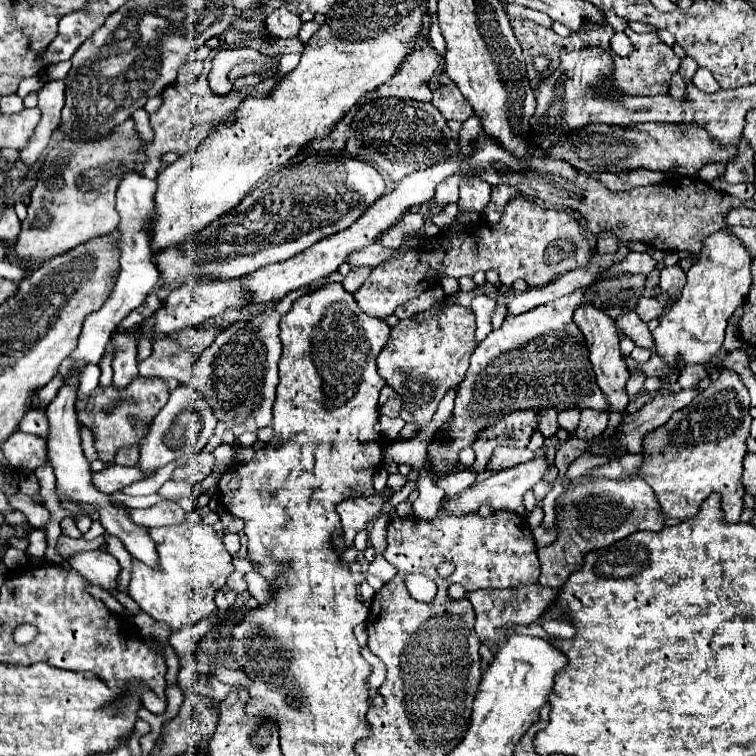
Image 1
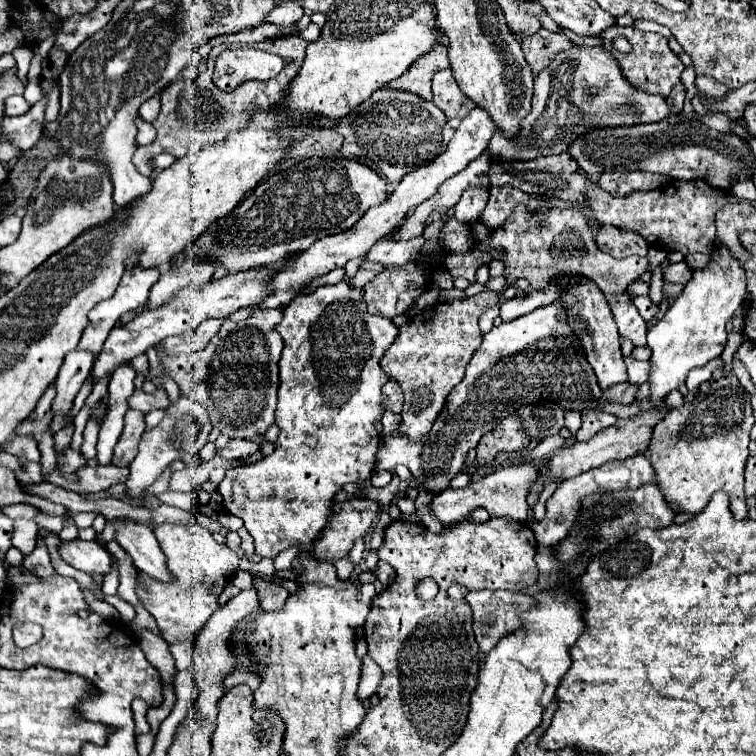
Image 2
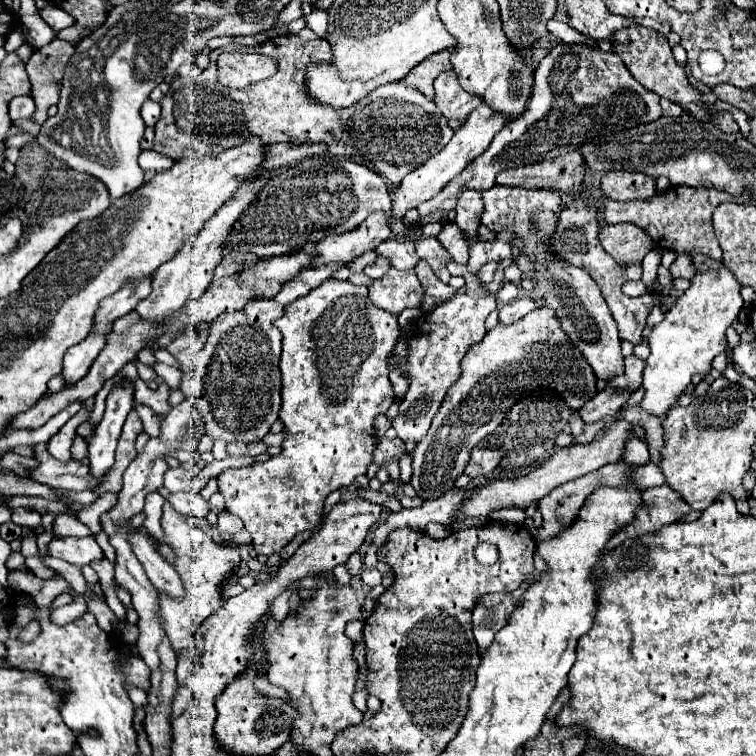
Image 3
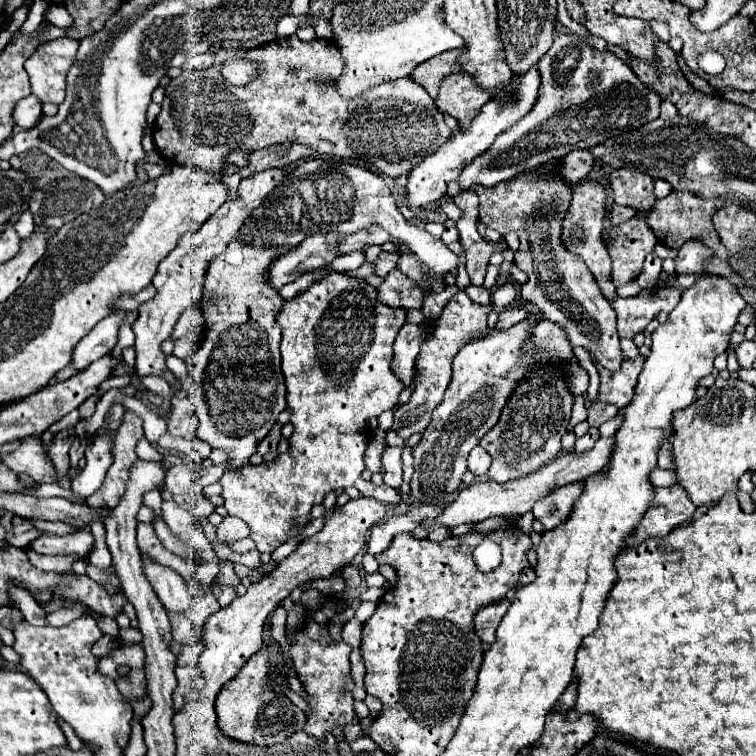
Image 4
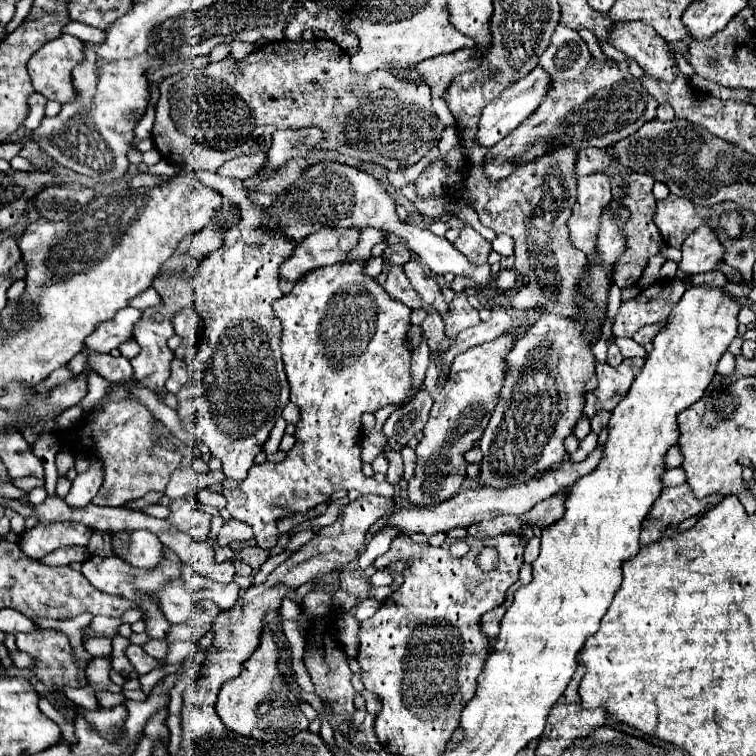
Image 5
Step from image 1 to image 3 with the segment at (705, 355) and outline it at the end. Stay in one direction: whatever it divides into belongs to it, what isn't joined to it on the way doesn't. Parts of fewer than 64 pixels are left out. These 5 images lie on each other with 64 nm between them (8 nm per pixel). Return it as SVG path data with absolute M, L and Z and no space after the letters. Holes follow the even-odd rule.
M722 263L717 269L710 269L706 272L698 271L691 279L690 288L676 300L676 306L666 312L666 318L656 324L648 336L648 346L650 346L650 356L646 360L646 368L642 374L642 388L644 388L644 398L640 402L640 408L656 418L666 418L670 408L676 406L678 398L686 394L686 388L692 384L692 376L700 374L706 376L712 370L712 360L720 352L728 348L726 342L726 330L732 326L740 310L744 307L744 300L740 294L741 284L736 280L734 274Z

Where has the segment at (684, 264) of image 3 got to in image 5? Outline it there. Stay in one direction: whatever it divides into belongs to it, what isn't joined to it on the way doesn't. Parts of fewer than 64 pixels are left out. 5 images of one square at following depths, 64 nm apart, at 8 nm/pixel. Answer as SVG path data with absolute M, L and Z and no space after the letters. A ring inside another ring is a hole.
M704 222L698 230L694 230L682 244L682 262L678 264L686 274L708 272L718 266L724 256L724 246L714 234L708 222Z

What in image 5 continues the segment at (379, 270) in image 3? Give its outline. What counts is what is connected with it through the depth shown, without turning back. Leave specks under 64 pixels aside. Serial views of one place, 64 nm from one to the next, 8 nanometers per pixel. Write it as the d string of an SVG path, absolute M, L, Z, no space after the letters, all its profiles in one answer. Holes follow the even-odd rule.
M398 242L398 244L390 244L384 252L384 256L392 262L392 264L406 264L412 258L412 252L408 250L406 244Z

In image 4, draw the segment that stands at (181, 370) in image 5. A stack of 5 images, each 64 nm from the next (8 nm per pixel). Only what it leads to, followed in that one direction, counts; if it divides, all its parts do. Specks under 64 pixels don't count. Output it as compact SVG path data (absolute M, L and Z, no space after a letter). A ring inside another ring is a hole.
M176 357L166 358L167 368L175 375L176 382L174 387L176 390L180 390L182 387L182 382L188 377L188 369L183 360Z

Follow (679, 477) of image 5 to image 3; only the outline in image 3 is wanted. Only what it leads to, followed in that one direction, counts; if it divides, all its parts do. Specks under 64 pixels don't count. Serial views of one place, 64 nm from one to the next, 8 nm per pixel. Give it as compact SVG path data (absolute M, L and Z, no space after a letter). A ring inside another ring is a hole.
M648 464L646 468L640 468L636 472L636 484L640 484L642 488L652 488L652 486L664 486L666 478L660 472L660 468L656 464Z

